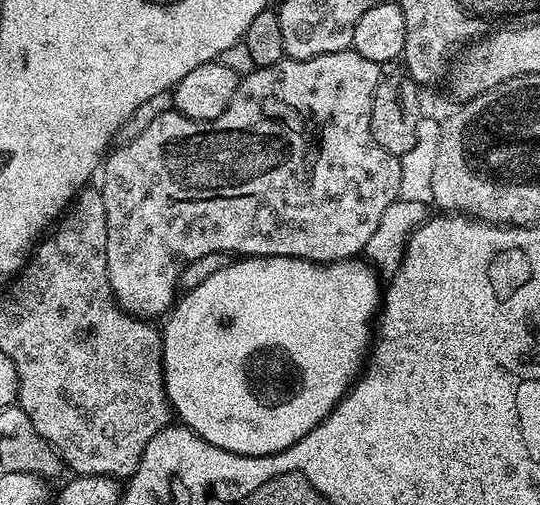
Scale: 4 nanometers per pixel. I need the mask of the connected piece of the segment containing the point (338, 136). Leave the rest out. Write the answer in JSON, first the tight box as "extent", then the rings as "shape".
{"extent":[98,50,402,318],"shape":[[[355,50],[322,54],[309,60],[285,58],[278,61],[274,66],[255,69],[243,77],[238,90],[234,94],[234,98],[230,102],[230,106],[222,114],[218,114],[218,118],[214,118],[213,120],[195,120],[194,118],[186,118],[183,114],[175,110],[166,114],[158,114],[158,118],[154,118],[154,122],[150,122],[150,126],[146,126],[146,130],[142,130],[142,134],[138,134],[138,138],[121,143],[119,145],[121,148],[113,147],[103,161],[102,176],[104,172],[104,181],[99,181],[98,187],[102,196],[102,202],[106,208],[106,226],[108,227],[108,237],[106,238],[106,274],[108,275],[108,284],[112,287],[112,294],[116,297],[116,303],[125,312],[137,318],[156,318],[152,316],[160,315],[163,317],[173,307],[174,301],[177,299],[178,289],[180,288],[180,275],[185,266],[190,262],[194,262],[194,258],[203,258],[204,255],[214,254],[215,252],[227,252],[229,254],[235,254],[240,258],[247,258],[249,256],[289,256],[290,258],[298,258],[299,260],[312,260],[316,264],[333,264],[336,260],[350,260],[359,257],[363,253],[366,242],[370,242],[370,238],[374,234],[374,229],[378,227],[378,222],[382,218],[386,206],[390,206],[390,202],[398,199],[400,183],[402,182],[400,157],[391,156],[386,150],[382,150],[382,146],[378,146],[378,142],[374,142],[374,134],[370,130],[372,95],[380,79],[382,79],[381,65],[370,62],[370,58],[362,58],[362,54],[358,54]]]}

